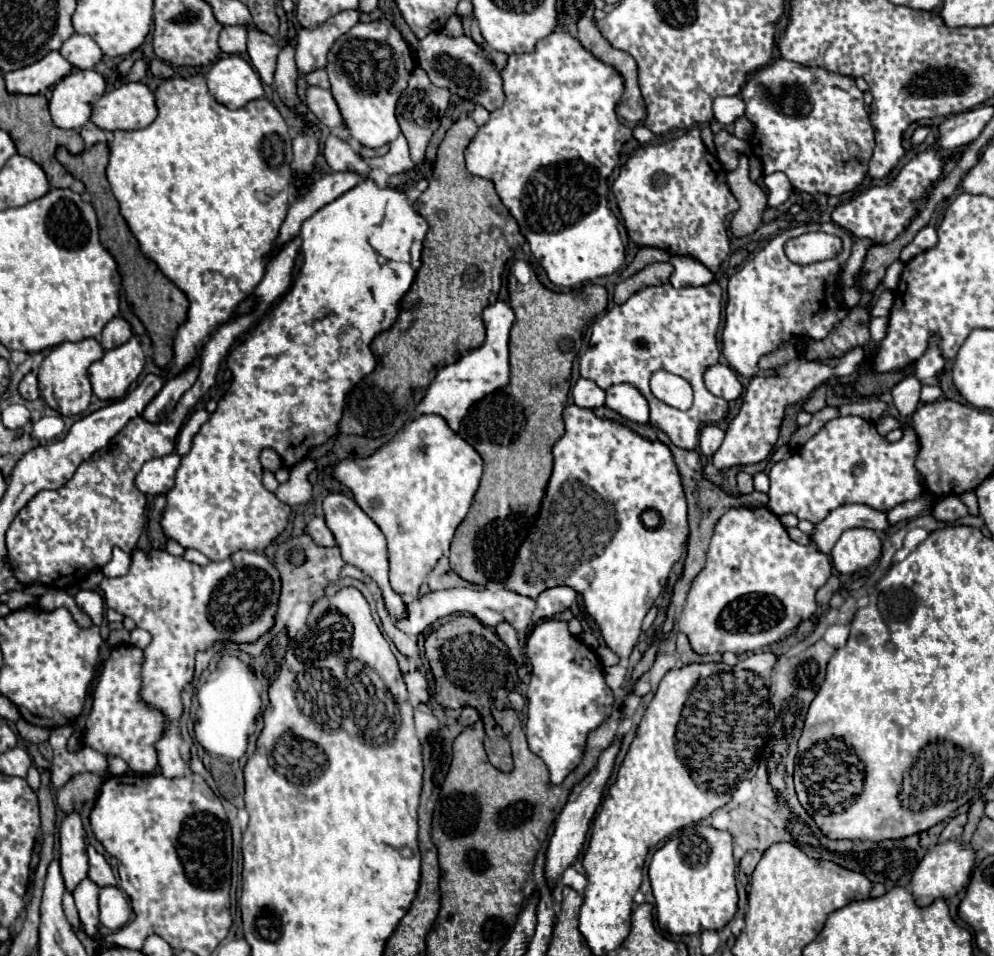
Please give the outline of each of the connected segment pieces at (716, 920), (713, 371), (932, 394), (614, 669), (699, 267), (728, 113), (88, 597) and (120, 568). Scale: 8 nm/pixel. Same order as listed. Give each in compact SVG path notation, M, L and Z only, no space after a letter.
M688 825L680 833L676 833L670 841L666 841L650 861L650 881L652 893L656 899L656 917L658 927L670 935L692 935L704 931L720 931L728 925L738 909L738 893L734 881L734 857L732 857L732 837L726 831L718 831L714 827L704 825Z
M714 365L704 373L704 383L712 395L724 397L726 401L734 401L742 395L744 387L738 381L736 373L726 365Z
M924 385L924 387L922 387L922 401L924 401L924 403L932 403L932 401L936 401L936 399L940 399L940 397L942 397L940 385Z
M618 663L618 665L612 665L612 667L606 667L604 669L604 677L606 677L606 683L616 691L622 687L624 683L624 675L626 675L626 669Z
M672 257L674 265L672 273L672 287L700 287L714 281L714 273L708 271L702 263L696 263L692 257Z
M738 95L714 99L714 117L722 125L732 125L742 115L744 115L744 101Z
M80 589L74 595L74 599L92 617L94 625L100 625L102 623L102 617L104 617L104 601L102 601L100 593L90 591L90 589Z
M114 547L112 561L102 568L102 572L105 577L122 577L122 575L126 575L126 573L128 573L130 563L132 563L130 555L128 555L128 553L124 553L120 547Z

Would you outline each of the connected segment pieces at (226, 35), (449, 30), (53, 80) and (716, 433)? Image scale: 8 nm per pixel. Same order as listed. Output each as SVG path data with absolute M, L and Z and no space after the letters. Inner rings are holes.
M224 27L220 33L220 49L224 53L244 53L246 51L246 29L244 27Z
M458 13L450 15L450 17L448 17L448 23L446 23L446 25L444 25L444 29L442 29L442 33L444 33L444 35L450 35L450 37L460 37L460 35L464 33L462 17L460 17Z
M50 51L40 61L10 71L4 75L6 89L10 93L24 93L24 95L44 95L48 87L56 85L64 75L72 71L72 63L68 63L58 51Z
M706 425L702 431L700 431L700 449L704 455L712 455L720 443L724 441L724 431L716 425Z

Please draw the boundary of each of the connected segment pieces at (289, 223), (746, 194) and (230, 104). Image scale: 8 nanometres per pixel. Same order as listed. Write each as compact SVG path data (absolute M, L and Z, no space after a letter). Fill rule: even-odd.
M338 171L338 173L330 173L330 175L320 175L312 189L300 197L300 199L294 199L290 203L290 209L288 209L288 215L280 227L280 235L276 239L276 249L290 241L292 237L298 235L300 231L300 225L304 219L308 219L312 213L316 213L320 207L324 207L326 203L338 199L340 195L344 195L348 189L352 189L354 185L358 185L364 177L356 171Z
M740 153L738 169L728 173L728 187L740 203L740 209L734 213L730 221L730 231L734 237L748 237L760 227L764 209L768 207L768 199L766 199L765 191L756 183L752 183L748 177L746 153Z
M226 55L218 59L206 79L216 101L228 109L240 109L248 101L264 95L258 73L240 55Z

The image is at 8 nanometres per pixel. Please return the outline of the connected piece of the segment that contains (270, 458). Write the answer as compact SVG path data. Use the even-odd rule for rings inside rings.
M264 449L264 451L260 453L260 463L262 463L262 467L264 467L266 471L272 471L272 473L276 473L276 471L282 467L280 457L278 457L272 449Z

